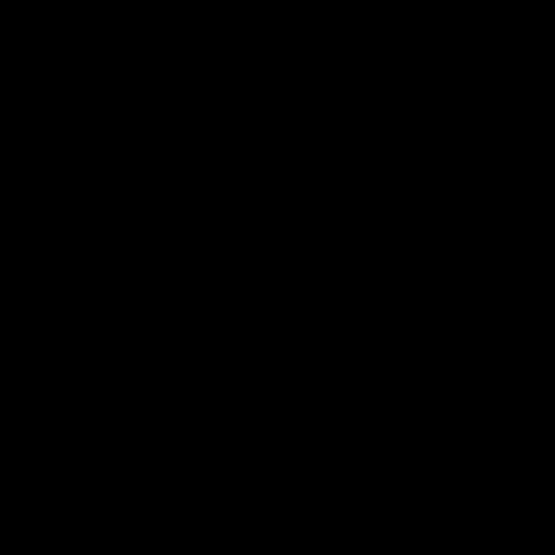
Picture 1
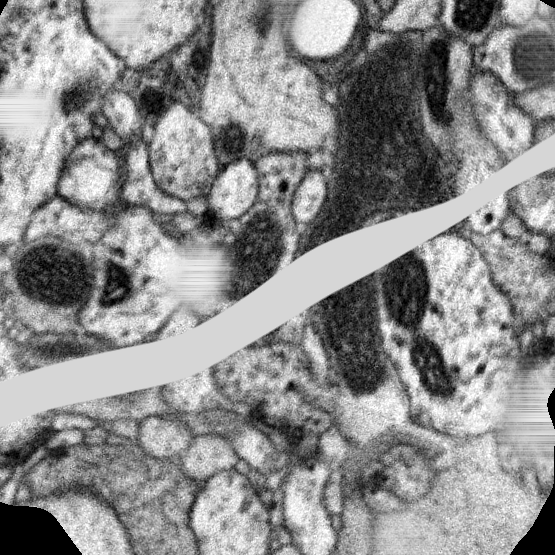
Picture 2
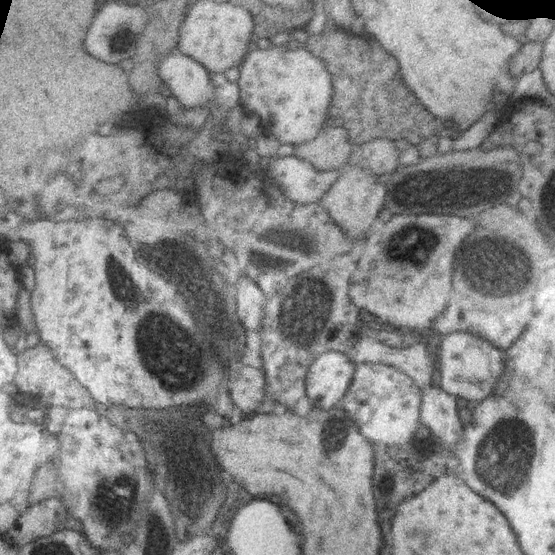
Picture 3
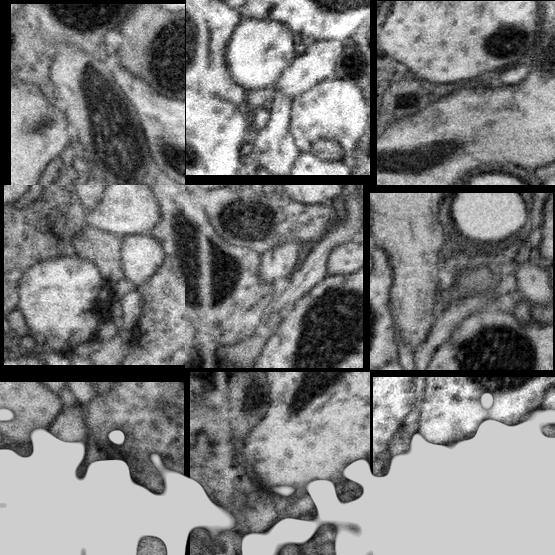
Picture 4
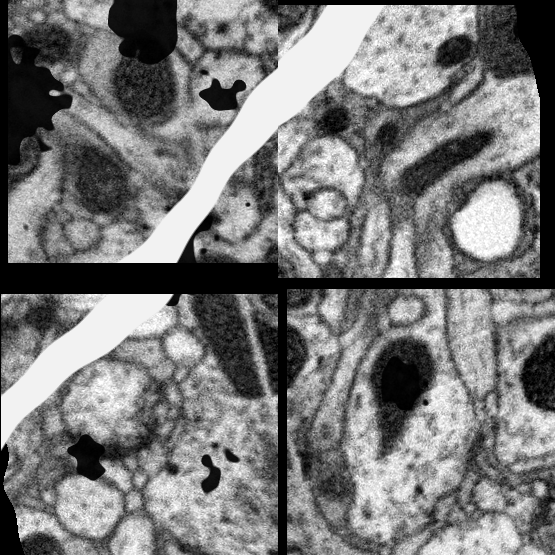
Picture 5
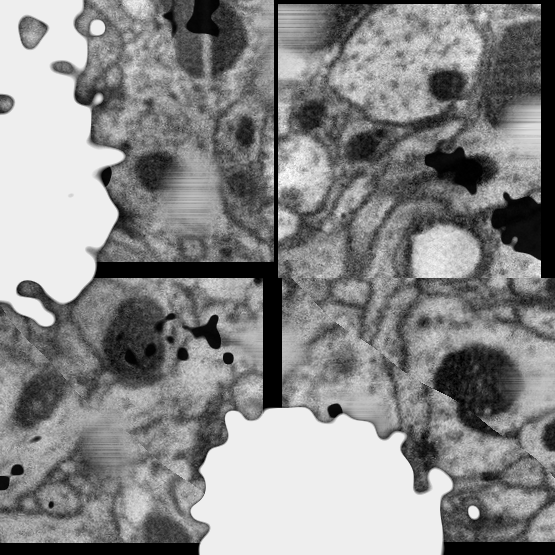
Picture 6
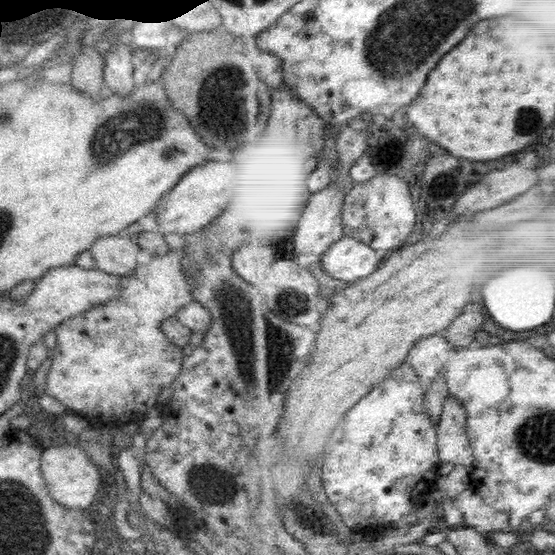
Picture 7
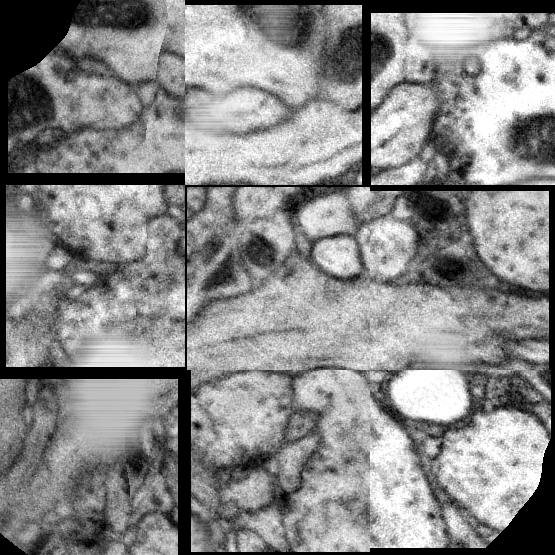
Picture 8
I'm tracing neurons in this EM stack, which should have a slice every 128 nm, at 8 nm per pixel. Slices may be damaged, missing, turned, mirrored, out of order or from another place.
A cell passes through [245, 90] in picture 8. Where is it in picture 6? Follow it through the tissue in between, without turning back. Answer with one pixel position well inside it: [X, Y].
[208, 366]

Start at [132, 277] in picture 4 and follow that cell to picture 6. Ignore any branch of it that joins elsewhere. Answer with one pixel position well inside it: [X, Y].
[139, 5]

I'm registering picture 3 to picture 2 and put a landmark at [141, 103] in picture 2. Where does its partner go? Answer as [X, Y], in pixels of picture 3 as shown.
[440, 447]

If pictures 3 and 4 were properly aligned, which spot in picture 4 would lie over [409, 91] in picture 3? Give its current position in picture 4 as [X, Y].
[22, 185]

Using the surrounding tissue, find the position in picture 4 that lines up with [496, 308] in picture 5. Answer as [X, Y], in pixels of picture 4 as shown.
[444, 287]

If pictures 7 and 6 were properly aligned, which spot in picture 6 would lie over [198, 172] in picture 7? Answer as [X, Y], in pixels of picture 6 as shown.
[113, 396]

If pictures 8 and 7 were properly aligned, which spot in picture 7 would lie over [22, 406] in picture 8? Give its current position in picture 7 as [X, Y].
[196, 553]

